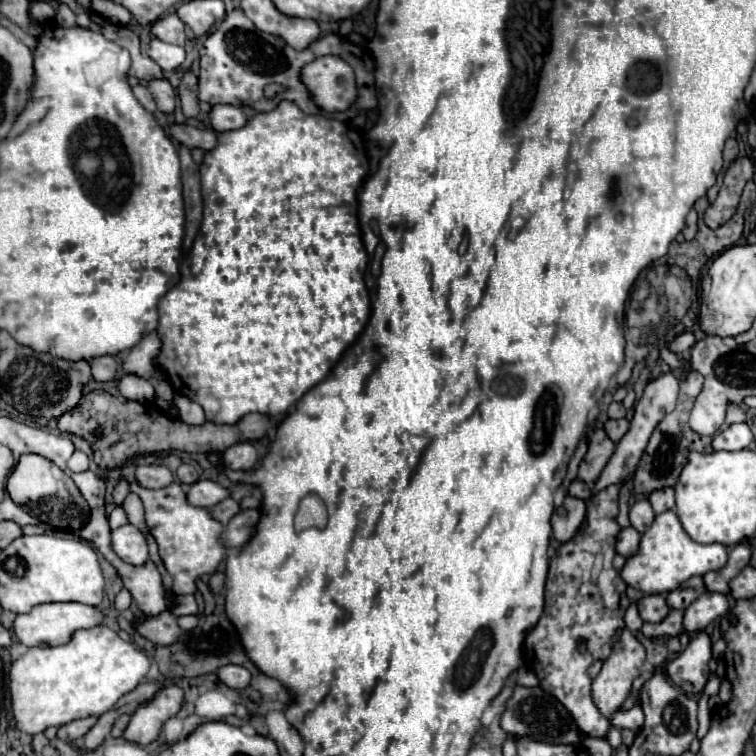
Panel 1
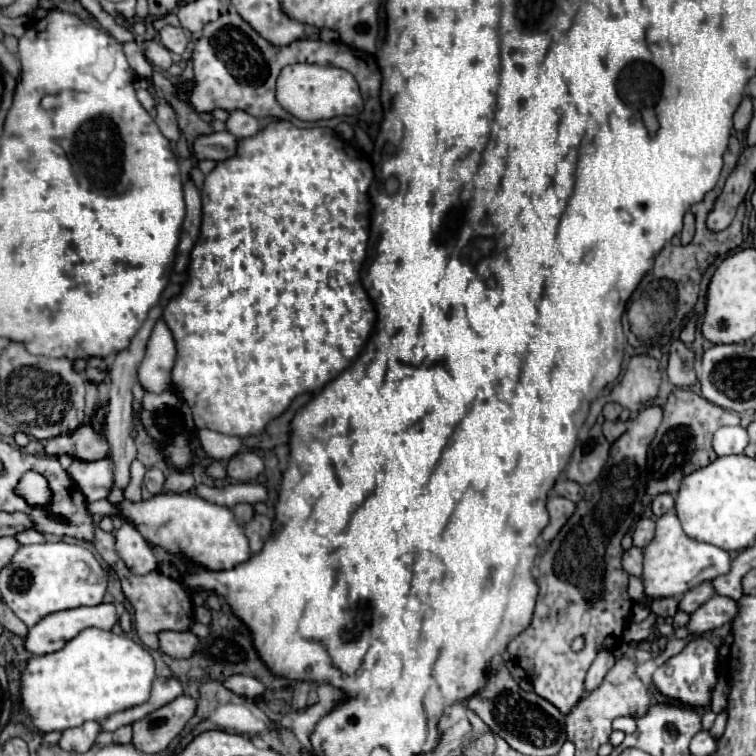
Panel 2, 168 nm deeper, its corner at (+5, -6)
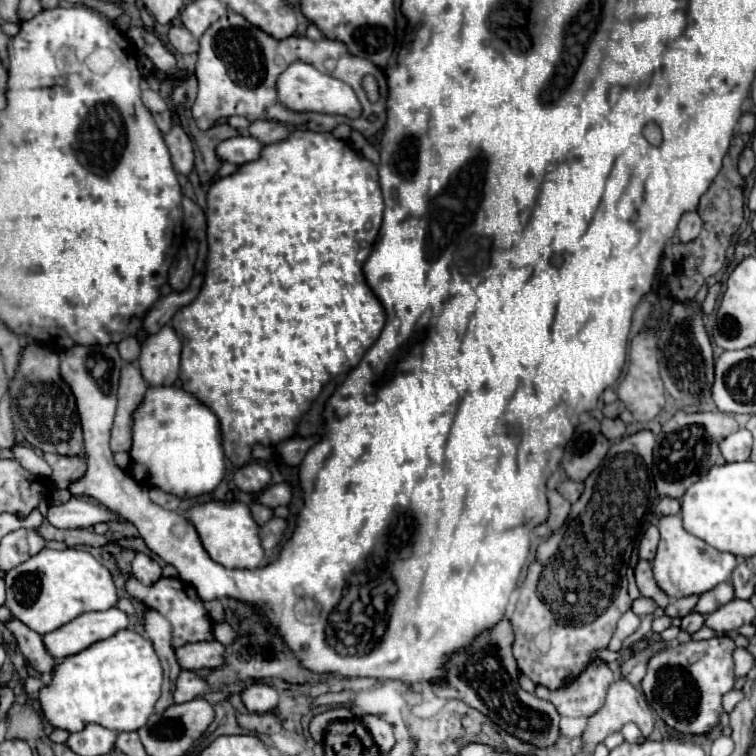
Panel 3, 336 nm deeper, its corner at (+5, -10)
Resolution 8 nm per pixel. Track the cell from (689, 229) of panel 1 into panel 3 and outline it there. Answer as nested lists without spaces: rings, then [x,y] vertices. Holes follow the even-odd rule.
[[[688,212],[682,216],[682,220],[678,224],[678,238],[682,242],[692,242],[700,234],[700,228],[702,228],[700,216],[696,212]]]

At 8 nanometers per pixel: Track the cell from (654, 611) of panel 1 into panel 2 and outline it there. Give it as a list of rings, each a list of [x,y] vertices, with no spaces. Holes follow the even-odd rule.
[[[656,598],[656,600],[652,600],[650,608],[654,614],[658,614],[662,618],[670,618],[678,612],[678,600],[676,598]]]

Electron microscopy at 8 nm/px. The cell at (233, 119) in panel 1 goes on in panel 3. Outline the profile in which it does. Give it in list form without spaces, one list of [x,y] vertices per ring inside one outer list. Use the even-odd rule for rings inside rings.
[[[254,120],[248,126],[248,132],[252,138],[256,138],[262,144],[272,144],[278,140],[284,140],[288,134],[288,128],[284,124],[278,122],[270,122],[270,120]]]

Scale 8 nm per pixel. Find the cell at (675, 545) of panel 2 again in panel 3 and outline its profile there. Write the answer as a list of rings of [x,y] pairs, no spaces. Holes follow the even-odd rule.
[[[664,516],[658,522],[660,530],[660,544],[658,552],[652,560],[652,572],[656,578],[658,588],[668,598],[684,598],[692,594],[704,594],[710,588],[714,588],[720,582],[726,582],[730,578],[730,572],[736,566],[736,558],[728,552],[720,552],[706,544],[704,540],[688,534],[682,528],[680,516]]]

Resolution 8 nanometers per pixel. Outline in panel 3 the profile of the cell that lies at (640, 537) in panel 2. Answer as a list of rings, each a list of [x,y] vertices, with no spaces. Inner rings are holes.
[[[648,526],[648,530],[644,532],[644,536],[640,540],[640,548],[638,548],[640,558],[652,560],[654,558],[654,552],[656,552],[656,546],[658,546],[658,540],[660,540],[658,528],[656,526]]]

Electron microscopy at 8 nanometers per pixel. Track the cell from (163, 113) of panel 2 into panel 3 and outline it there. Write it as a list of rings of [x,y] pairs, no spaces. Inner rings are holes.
[[[172,122],[172,130],[164,136],[164,142],[170,150],[174,170],[180,174],[188,174],[194,168],[194,152],[188,134],[182,130],[180,122]]]

